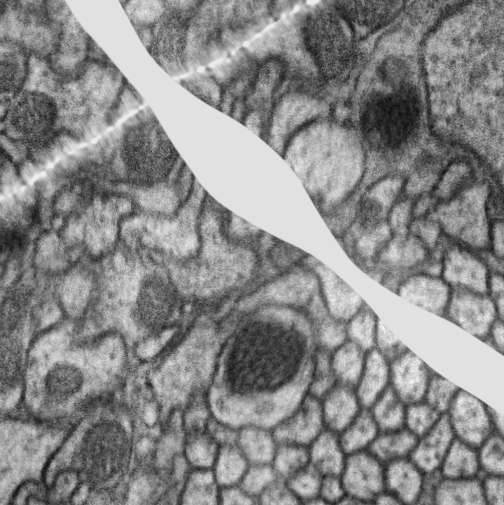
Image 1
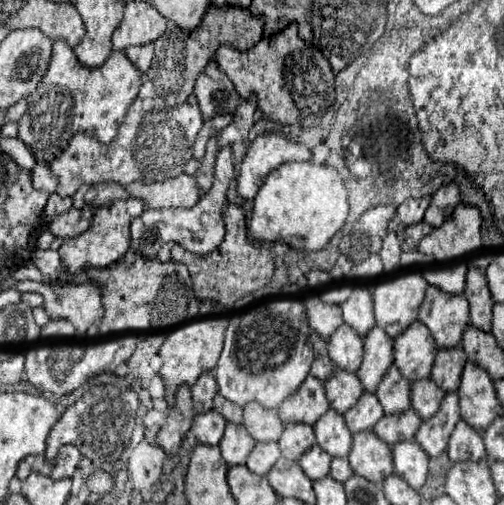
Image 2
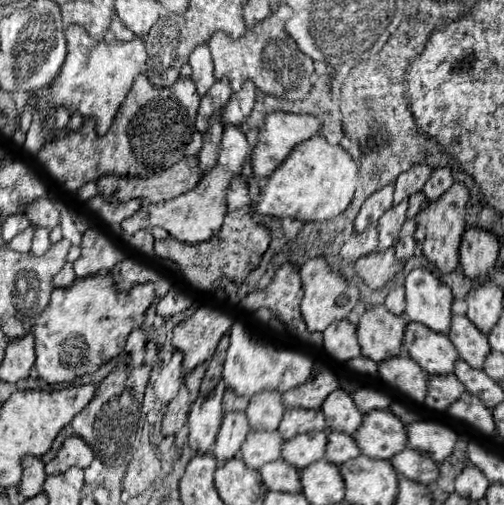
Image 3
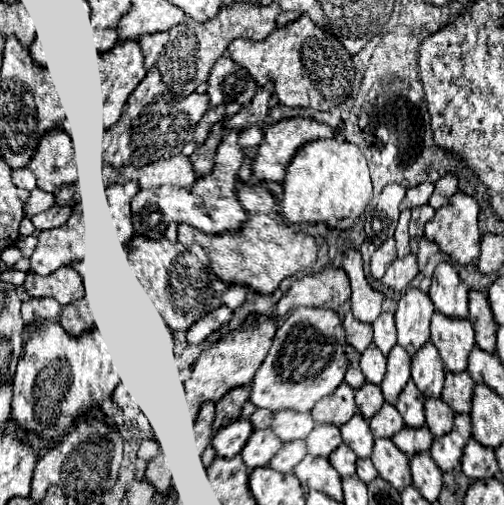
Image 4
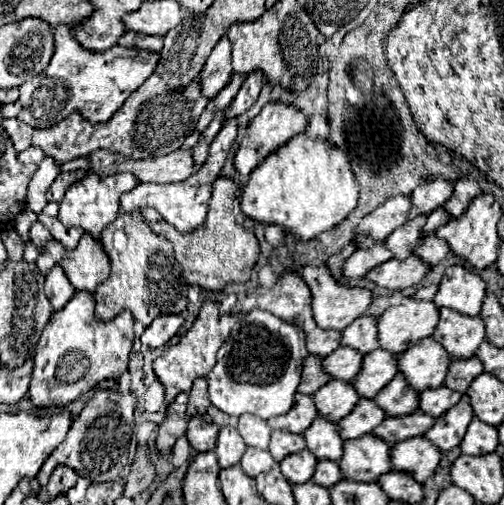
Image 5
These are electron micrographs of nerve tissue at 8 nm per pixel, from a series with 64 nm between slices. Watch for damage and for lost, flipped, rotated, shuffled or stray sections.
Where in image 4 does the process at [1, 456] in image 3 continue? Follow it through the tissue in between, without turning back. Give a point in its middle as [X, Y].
[0, 468]

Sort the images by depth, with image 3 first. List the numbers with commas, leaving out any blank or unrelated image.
3, 5, 1, 2, 4

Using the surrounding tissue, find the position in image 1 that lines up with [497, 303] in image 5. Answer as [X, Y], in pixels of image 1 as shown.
[503, 279]

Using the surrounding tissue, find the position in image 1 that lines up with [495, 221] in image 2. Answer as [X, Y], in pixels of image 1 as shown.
[501, 199]

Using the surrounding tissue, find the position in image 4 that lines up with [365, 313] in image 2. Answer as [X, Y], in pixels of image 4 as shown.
[390, 330]

